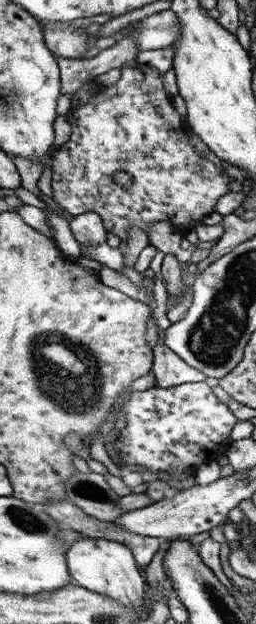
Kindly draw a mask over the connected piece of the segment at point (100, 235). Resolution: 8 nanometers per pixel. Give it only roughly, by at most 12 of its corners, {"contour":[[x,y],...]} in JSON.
{"contour":[[93,211],[70,221],[70,229],[81,249],[107,242],[101,216]]}

